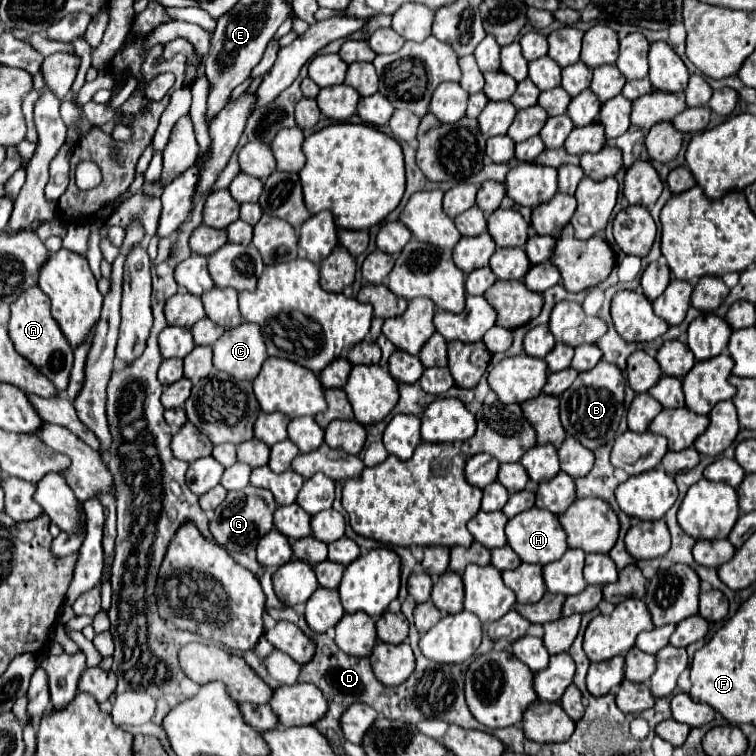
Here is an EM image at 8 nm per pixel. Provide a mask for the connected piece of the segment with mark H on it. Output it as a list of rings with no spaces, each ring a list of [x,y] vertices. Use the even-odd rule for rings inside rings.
[[[533,507],[509,519],[505,533],[507,543],[523,563],[547,565],[569,549],[557,515],[545,509]]]

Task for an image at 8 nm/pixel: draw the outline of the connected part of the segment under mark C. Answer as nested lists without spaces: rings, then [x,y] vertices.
[[[243,321],[213,343],[213,365],[235,379],[255,379],[267,359],[261,329]]]

